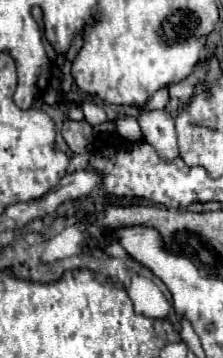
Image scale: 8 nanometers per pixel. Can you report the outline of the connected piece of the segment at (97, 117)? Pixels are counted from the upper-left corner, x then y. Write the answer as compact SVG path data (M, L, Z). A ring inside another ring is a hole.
M82 101L81 107L85 116L85 120L94 126L108 121L107 115L102 107L91 101Z

